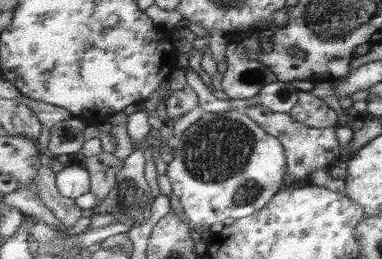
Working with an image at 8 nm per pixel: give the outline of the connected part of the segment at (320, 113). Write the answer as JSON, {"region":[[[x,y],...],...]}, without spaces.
{"region":[[[300,91],[298,103],[290,115],[304,125],[320,129],[338,126],[338,113],[310,91]]]}

